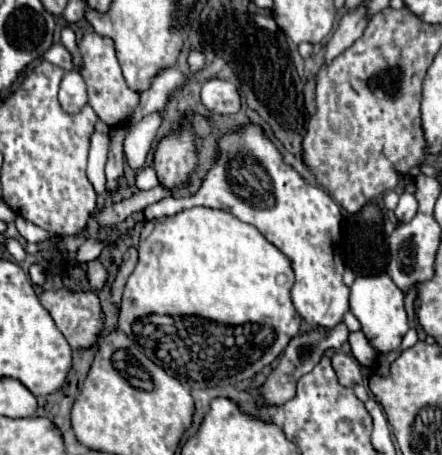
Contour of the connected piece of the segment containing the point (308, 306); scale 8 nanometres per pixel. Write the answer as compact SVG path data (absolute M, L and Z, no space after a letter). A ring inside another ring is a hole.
M246 126L236 134L226 134L220 142L220 158L216 160L214 168L206 174L200 190L194 196L188 198L164 198L144 210L144 222L150 222L152 218L162 218L162 216L172 216L178 214L180 210L192 208L192 206L208 206L208 208L220 208L242 222L248 222L256 226L268 242L272 242L276 248L280 248L290 260L292 268L296 274L296 284L292 288L292 302L300 316L310 324L310 326L336 326L342 322L342 316L348 312L348 286L342 282L344 274L344 261L341 248L337 245L338 238L341 238L340 206L320 188L310 182L306 182L292 166L288 166L282 160L282 154L276 150L276 146L262 134L260 126Z

